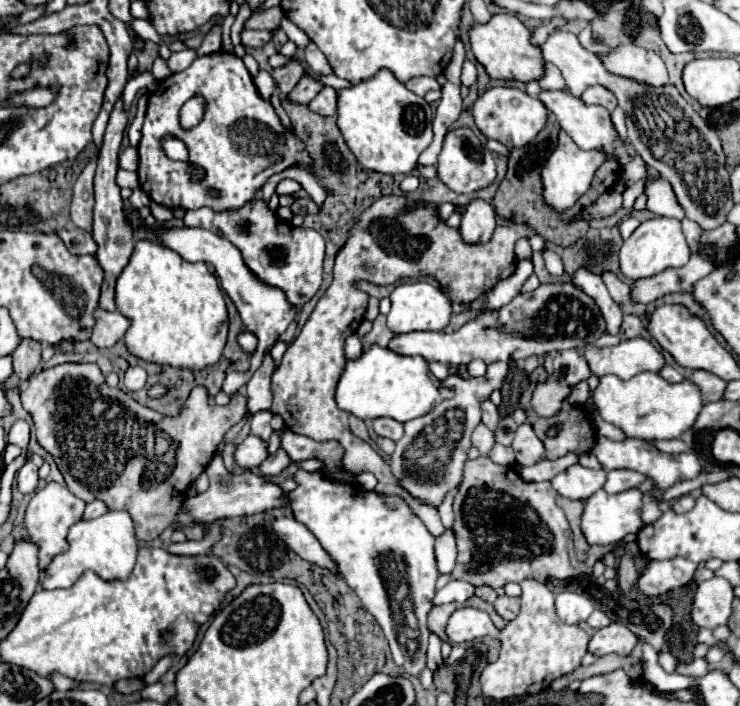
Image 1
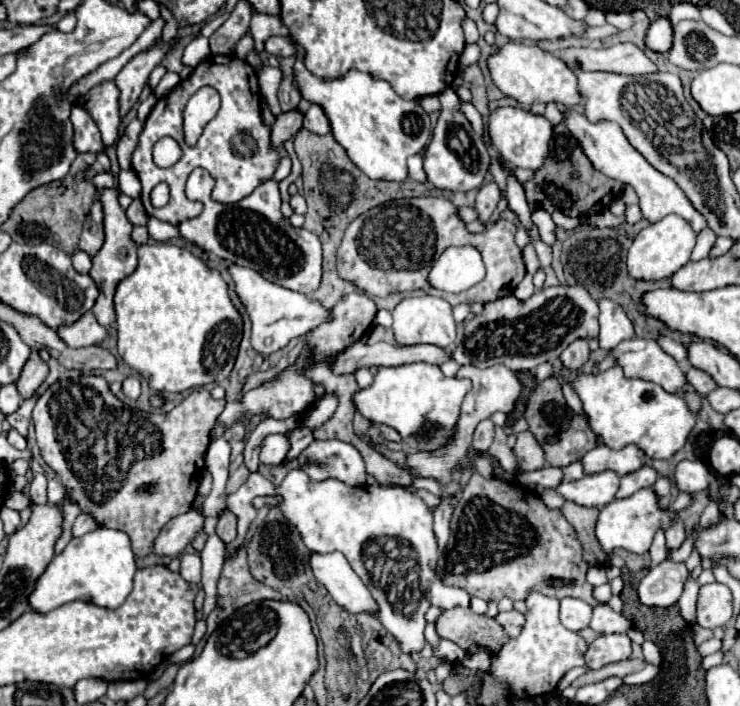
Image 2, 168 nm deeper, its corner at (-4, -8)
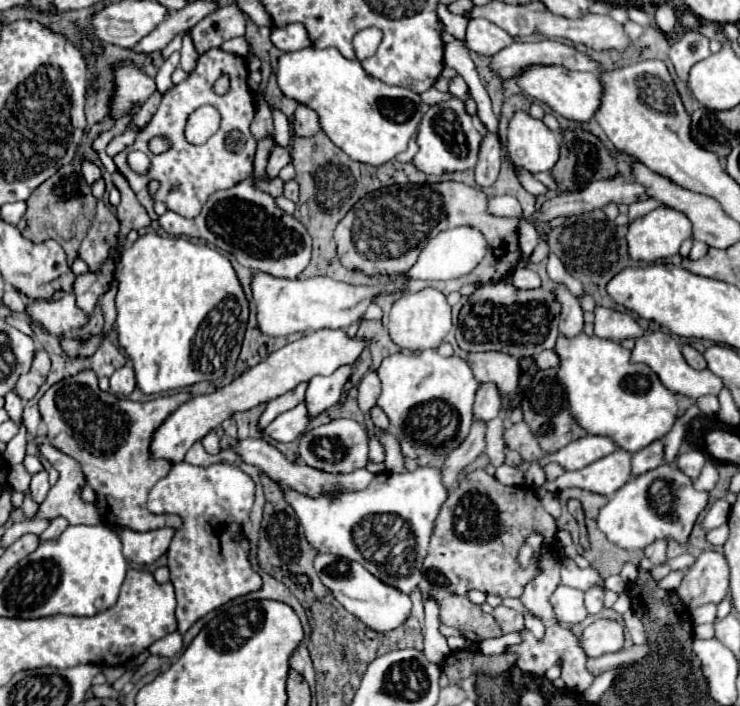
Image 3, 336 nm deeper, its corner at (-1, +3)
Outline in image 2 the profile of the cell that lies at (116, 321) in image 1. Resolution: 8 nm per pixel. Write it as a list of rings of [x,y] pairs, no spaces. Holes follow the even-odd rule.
[[[91,312],[83,314],[71,326],[61,326],[57,332],[65,340],[65,344],[71,346],[71,348],[95,346],[95,344],[101,344],[103,340],[109,338],[109,328],[97,324],[97,320]]]

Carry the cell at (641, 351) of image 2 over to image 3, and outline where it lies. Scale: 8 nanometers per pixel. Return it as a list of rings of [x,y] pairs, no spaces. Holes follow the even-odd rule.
[[[660,331],[644,333],[640,339],[636,339],[636,347],[632,351],[632,363],[646,363],[672,393],[686,395],[694,401],[704,395],[718,395],[718,377],[710,369],[702,369],[702,371],[692,369],[680,353],[680,343],[666,333],[660,333]]]

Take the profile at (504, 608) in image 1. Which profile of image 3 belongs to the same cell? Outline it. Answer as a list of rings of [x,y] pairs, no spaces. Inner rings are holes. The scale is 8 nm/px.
[[[504,605],[494,609],[494,619],[500,625],[502,633],[512,633],[512,631],[522,631],[524,629],[524,617],[516,613],[514,609],[508,609]]]

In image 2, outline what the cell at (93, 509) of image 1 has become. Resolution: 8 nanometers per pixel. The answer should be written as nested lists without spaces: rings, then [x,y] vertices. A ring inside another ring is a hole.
[[[79,514],[79,518],[77,518],[75,524],[73,524],[73,536],[83,536],[83,534],[95,530],[97,526],[99,526],[99,524],[93,520],[93,516],[89,516],[89,514]]]

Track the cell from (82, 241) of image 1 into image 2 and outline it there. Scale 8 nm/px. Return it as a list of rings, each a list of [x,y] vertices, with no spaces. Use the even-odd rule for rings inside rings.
[[[77,250],[71,254],[71,260],[73,260],[73,268],[81,274],[87,274],[91,270],[91,256],[85,252],[85,250]]]

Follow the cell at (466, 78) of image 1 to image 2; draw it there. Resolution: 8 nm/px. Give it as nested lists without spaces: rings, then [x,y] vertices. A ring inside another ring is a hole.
[[[467,44],[465,50],[463,50],[463,54],[461,54],[461,58],[459,58],[461,70],[469,68],[469,66],[475,64],[477,60],[479,60],[479,46],[477,46],[477,44]]]

